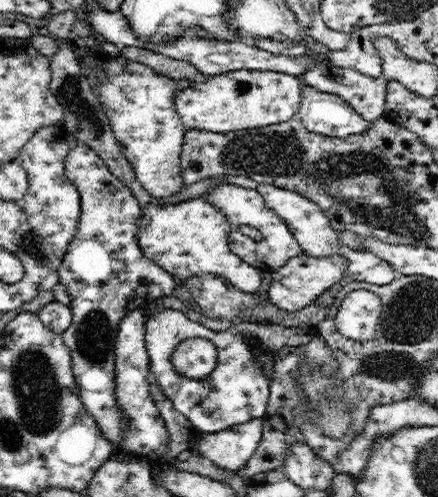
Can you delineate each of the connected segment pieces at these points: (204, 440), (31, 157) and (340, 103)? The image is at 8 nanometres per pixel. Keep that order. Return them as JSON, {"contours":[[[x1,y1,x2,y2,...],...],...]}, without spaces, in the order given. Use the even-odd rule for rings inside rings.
{"contours":[[[254,418,219,432,202,433,195,452,212,460,216,466,236,472,242,468,262,440,263,420]],[[63,124,44,126,21,148,20,163,28,177,28,190,22,205,31,228,52,245,56,256,62,260,74,238,81,213,78,189,66,178,64,161,69,150,78,145,76,137]],[[303,83,298,116,308,132,322,136,344,138,362,134,369,122,342,97,327,94]]]}

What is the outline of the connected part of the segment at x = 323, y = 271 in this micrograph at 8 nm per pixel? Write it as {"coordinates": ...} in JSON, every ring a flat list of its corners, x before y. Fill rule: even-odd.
{"coordinates":[[302,252,289,258,286,264,272,272,267,292,268,300,288,313,298,312,301,308,304,309,315,303,318,295,322,295,333,284,340,282,346,268,348,268,348,259,338,253,332,253,327,257,313,257]]}

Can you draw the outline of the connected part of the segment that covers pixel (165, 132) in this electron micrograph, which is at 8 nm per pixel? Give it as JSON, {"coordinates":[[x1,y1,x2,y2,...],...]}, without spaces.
{"coordinates":[[121,54,98,65,98,73,86,63,79,65,101,102,122,154,132,165,140,184,153,198,170,198,178,194,184,188,180,156,186,127,175,109,175,98,179,94,176,81]]}

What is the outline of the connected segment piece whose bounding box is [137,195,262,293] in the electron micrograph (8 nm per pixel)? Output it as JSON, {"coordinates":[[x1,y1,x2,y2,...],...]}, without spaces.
{"coordinates":[[203,195,180,201,175,205,146,205,141,211,137,243,148,260,182,281,196,275,214,273,227,278,240,291,258,291,262,270,250,266,230,252,230,223,226,215,203,198]]}

